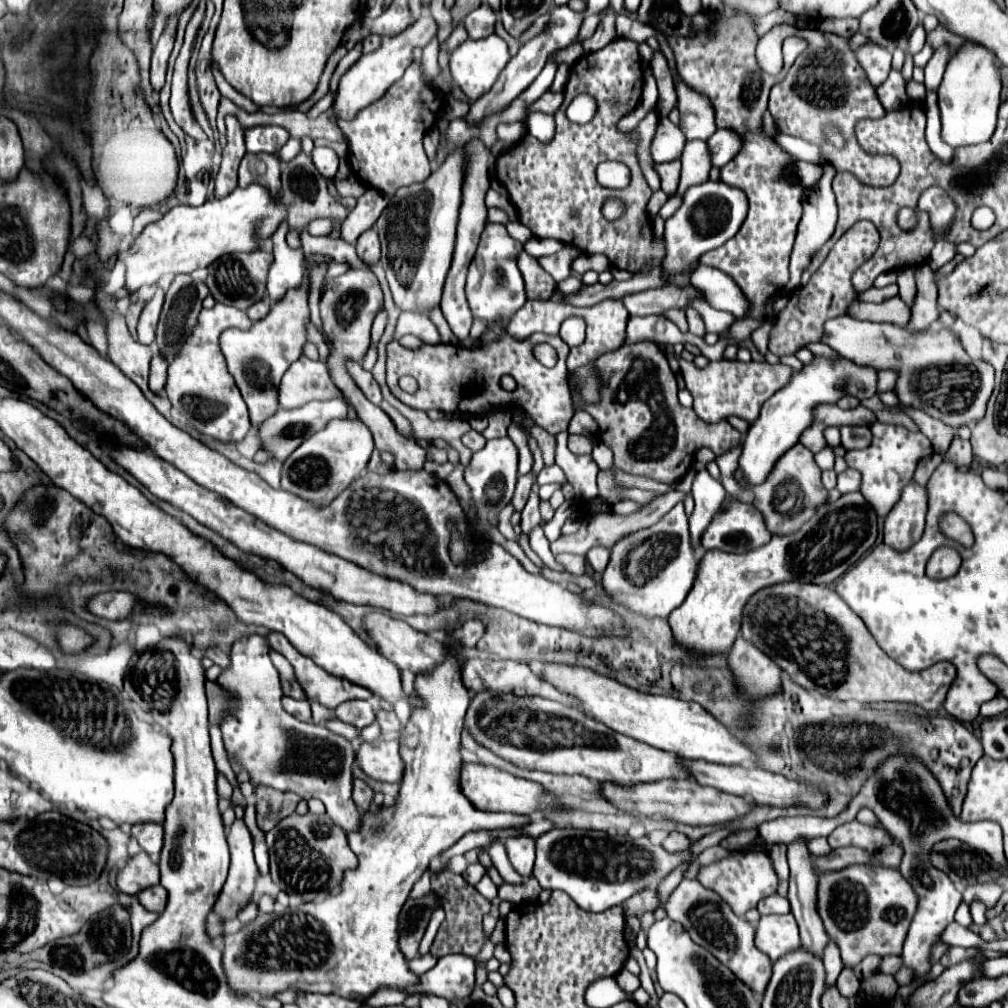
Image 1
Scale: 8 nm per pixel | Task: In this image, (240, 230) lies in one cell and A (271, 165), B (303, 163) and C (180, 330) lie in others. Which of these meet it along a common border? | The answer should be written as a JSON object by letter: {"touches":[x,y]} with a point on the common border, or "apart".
{"A":{"touches":[261,184]},"B":{"touches":[285,204]},"C":{"touches":[180,273]}}

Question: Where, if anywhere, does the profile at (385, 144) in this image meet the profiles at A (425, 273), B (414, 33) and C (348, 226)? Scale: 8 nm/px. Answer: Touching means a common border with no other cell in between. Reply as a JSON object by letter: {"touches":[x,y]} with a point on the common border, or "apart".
{"A":{"touches":[412,184]},"B":{"touches":[374,100]},"C":{"touches":[379,191]}}

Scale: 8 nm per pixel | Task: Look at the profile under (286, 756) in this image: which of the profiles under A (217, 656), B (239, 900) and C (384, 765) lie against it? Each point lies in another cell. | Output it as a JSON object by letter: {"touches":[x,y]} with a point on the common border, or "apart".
{"A":{"touches":[228,662]},"B":"apart","C":{"touches":[354,753]}}

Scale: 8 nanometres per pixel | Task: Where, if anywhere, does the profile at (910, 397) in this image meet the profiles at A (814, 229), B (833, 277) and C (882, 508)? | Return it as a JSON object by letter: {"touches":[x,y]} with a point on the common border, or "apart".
{"A":"apart","B":{"touches":[825,321]},"C":{"touches":[927,438]}}

